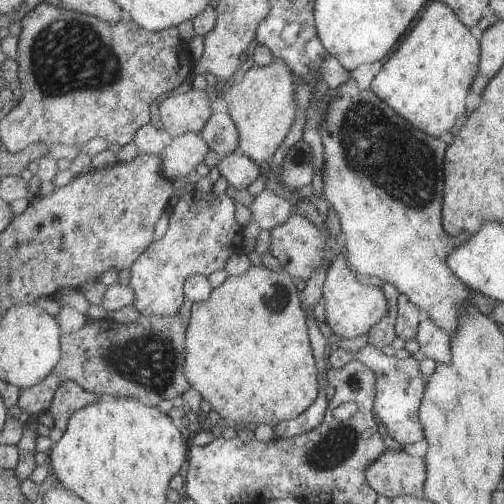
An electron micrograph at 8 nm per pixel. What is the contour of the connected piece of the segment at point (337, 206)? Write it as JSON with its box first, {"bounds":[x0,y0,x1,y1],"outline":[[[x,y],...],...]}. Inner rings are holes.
{"bounds":[320,78,471,336],"outline":[[[354,78],[338,89],[330,88],[325,96],[328,110],[320,124],[326,148],[323,192],[329,206],[340,216],[349,264],[361,275],[376,276],[385,283],[395,285],[413,304],[430,316],[438,327],[455,336],[460,325],[461,310],[471,308],[467,300],[471,288],[449,268],[448,258],[469,242],[471,234],[463,232],[453,237],[444,229],[448,145],[441,138],[414,127],[375,91],[363,90]]]}

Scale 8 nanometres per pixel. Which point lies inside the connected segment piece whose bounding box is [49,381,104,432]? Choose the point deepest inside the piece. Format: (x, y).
(71, 397)

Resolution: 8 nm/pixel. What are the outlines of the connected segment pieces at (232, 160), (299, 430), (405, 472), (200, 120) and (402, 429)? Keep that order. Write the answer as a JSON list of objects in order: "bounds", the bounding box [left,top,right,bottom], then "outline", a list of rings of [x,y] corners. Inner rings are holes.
[{"bounds":[217,152,259,190],"outline":[[[239,152],[228,154],[217,165],[220,175],[238,190],[247,190],[259,178],[259,164]]]},{"bounds":[274,389,327,437],"outline":[[[323,389],[313,406],[310,406],[301,416],[294,418],[292,421],[283,421],[274,427],[276,436],[294,437],[307,434],[323,422],[327,411],[327,398],[325,398],[325,389]]]},{"bounds":[368,450,428,499],"outline":[[[387,450],[368,468],[369,484],[379,495],[394,499],[411,495],[425,499],[428,462],[403,450]]]},{"bounds":[157,89,214,137],"outline":[[[199,89],[163,98],[157,110],[165,131],[171,137],[188,132],[200,133],[214,113],[211,98]]]},{"bounds":[329,344,428,444],"outline":[[[368,344],[357,353],[347,352],[347,350],[335,350],[329,356],[333,366],[345,366],[348,362],[359,361],[371,367],[377,375],[376,382],[378,393],[374,404],[374,411],[383,425],[387,428],[387,434],[395,439],[399,444],[415,444],[419,440],[426,438],[423,423],[420,417],[420,408],[428,389],[428,378],[419,370],[421,364],[415,356],[399,359],[388,356],[375,345]]]}]

